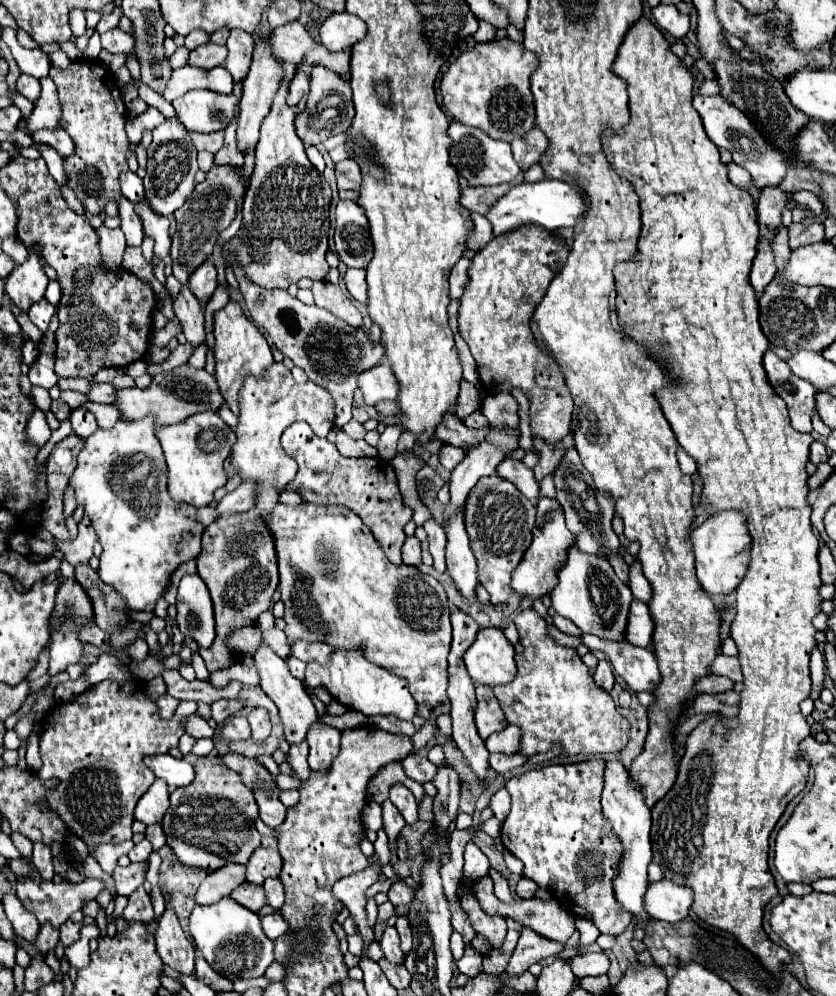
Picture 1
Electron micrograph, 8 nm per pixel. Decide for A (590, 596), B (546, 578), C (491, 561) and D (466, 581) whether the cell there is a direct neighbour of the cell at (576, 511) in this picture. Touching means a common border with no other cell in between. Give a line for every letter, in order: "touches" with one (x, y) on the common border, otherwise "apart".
A: touches (591, 553)
B: touches (565, 520)
C: apart
D: apart

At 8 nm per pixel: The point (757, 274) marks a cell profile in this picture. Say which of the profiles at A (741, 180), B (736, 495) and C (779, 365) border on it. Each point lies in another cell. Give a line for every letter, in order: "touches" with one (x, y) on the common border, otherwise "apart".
A: apart
B: touches (750, 269)
C: apart

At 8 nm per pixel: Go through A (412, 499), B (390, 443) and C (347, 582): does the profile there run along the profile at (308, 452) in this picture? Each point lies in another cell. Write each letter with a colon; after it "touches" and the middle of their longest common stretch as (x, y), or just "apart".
A: touches (399, 489)
B: touches (383, 458)
C: touches (362, 522)

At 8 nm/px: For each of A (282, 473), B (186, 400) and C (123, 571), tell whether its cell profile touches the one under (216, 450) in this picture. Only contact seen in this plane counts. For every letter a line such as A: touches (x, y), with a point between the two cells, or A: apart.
A: touches (234, 443)
B: touches (187, 416)
C: touches (166, 473)

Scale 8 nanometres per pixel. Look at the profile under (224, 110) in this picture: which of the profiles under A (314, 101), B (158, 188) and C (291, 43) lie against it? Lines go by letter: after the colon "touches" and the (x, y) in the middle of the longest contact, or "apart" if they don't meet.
A: apart
B: touches (182, 123)
C: apart

